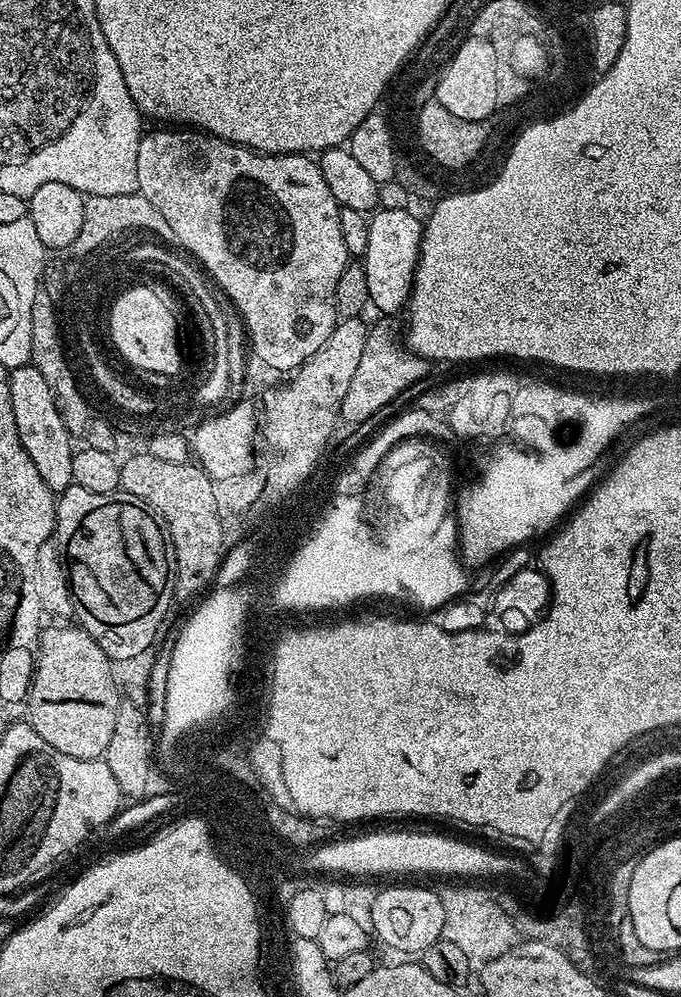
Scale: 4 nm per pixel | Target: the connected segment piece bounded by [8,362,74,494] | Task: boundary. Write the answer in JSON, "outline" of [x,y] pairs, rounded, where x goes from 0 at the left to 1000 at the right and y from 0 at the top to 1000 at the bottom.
{"outline":[[[43,363],[16,370],[12,374],[12,382],[15,383],[15,407],[21,407],[21,427],[26,427],[26,439],[32,439],[32,447],[38,447],[38,455],[44,455],[44,463],[50,463],[62,483],[73,487],[76,494],[95,493],[107,485],[109,446],[106,441],[109,437],[91,427],[87,421],[79,395],[73,395],[73,387],[68,384],[68,379],[62,379],[62,371],[56,371]]]}

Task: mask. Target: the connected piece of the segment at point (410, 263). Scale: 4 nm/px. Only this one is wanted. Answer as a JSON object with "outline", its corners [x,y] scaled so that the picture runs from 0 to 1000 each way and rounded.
{"outline":[[[558,209],[540,217],[540,230],[543,236],[537,247],[537,255],[532,258],[532,264],[537,271],[537,291],[545,308],[554,309],[554,314],[595,312],[599,298],[605,296],[605,280],[611,274],[611,264],[617,258],[617,236],[623,233],[618,218],[611,218],[599,209],[587,211],[570,211]]]}

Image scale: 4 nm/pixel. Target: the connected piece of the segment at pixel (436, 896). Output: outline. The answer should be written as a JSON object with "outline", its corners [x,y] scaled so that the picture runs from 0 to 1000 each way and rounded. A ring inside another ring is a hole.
{"outline":[[[564,891],[546,904],[543,931],[570,951],[581,955],[620,957],[626,949],[637,949],[651,940],[655,913],[648,896],[628,891]]]}

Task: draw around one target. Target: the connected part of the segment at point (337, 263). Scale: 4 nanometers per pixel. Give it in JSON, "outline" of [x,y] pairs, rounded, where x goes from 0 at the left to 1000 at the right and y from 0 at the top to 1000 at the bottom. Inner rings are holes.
{"outline":[[[235,126],[231,132],[213,131],[203,142],[203,193],[214,199],[214,203],[226,206],[226,211],[244,219],[250,231],[256,231],[256,239],[263,248],[282,253],[280,260],[301,274],[304,272],[323,284],[323,289],[336,297],[339,308],[345,309],[358,321],[358,330],[364,332],[367,353],[394,369],[405,373],[427,375],[443,368],[455,358],[473,351],[473,345],[496,324],[493,312],[493,292],[496,278],[514,263],[508,243],[502,243],[502,223],[499,222],[499,204],[485,195],[485,187],[479,187],[479,179],[473,179],[468,163],[457,155],[395,156],[379,152],[361,144],[345,144],[313,136],[310,132],[292,130],[266,130],[258,126]]]}

